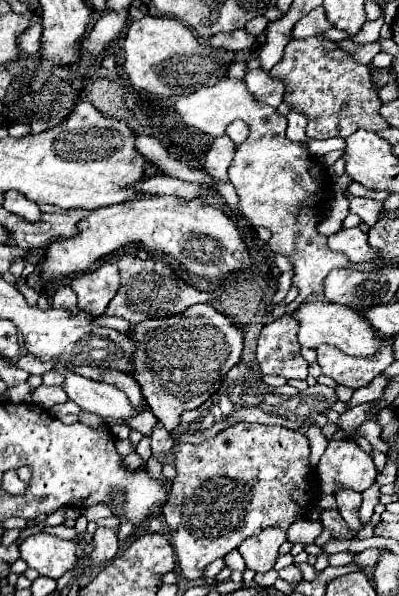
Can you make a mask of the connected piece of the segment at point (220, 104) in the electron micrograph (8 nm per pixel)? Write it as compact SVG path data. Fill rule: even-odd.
M225 77L221 79L217 85L213 87L203 87L191 95L185 95L185 97L179 97L175 101L175 107L177 107L177 113L183 117L183 121L189 125L189 127L195 127L203 133L209 133L213 137L219 137L223 135L223 131L227 129L229 123L233 123L235 119L241 119L249 125L248 138L238 146L234 155L233 161L228 169L228 178L235 191L237 191L237 197L239 197L239 211L245 215L245 219L253 225L253 227L265 227L269 229L273 235L269 239L269 249L273 253L281 253L285 255L293 267L295 267L295 275L293 275L293 285L299 289L299 297L287 305L287 311L285 313L293 313L307 297L311 297L313 293L321 293L323 291L323 281L325 277L329 275L331 269L337 269L337 267L353 267L357 265L357 269L360 271L375 271L377 266L374 263L362 263L354 264L343 255L343 253L335 253L327 247L327 237L321 235L317 231L317 225L321 221L321 213L319 213L319 203L329 197L331 193L331 187L327 185L325 187L325 179L323 177L313 177L311 175L311 167L317 165L317 159L309 153L307 145L305 143L295 143L295 141L289 141L285 137L285 127L287 127L287 117L285 115L279 115L275 107L271 105L263 105L261 101L255 101L255 97L251 97L249 89L245 89L245 81L243 79L231 79L231 77Z

